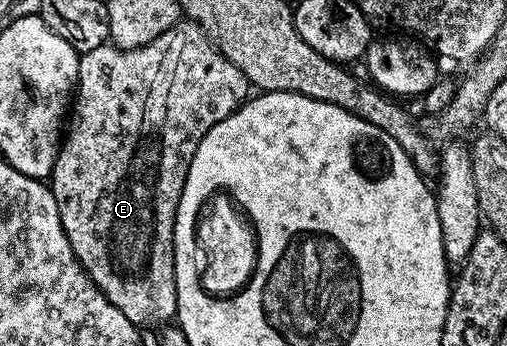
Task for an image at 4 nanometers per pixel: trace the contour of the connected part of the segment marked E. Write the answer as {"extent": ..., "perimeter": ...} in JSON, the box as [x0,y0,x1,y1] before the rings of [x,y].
{"extent":[48,19,252,326],"perimeter":[[[179,19],[164,35],[156,35],[152,43],[141,45],[135,49],[119,49],[113,43],[96,47],[92,51],[81,54],[78,58],[78,84],[72,97],[72,112],[68,117],[68,128],[64,140],[59,144],[58,154],[54,160],[54,170],[50,172],[48,184],[54,193],[56,207],[60,211],[60,223],[64,227],[64,235],[68,235],[68,243],[76,255],[76,259],[84,267],[84,271],[96,283],[96,287],[128,319],[132,324],[165,326],[175,320],[178,311],[178,296],[176,295],[176,271],[174,270],[174,224],[176,211],[180,203],[180,195],[184,191],[184,183],[188,179],[188,167],[192,167],[192,159],[208,131],[216,123],[226,118],[227,113],[233,113],[239,105],[247,100],[252,86],[232,62],[227,59],[210,41],[208,35],[196,22],[189,19]]]}

